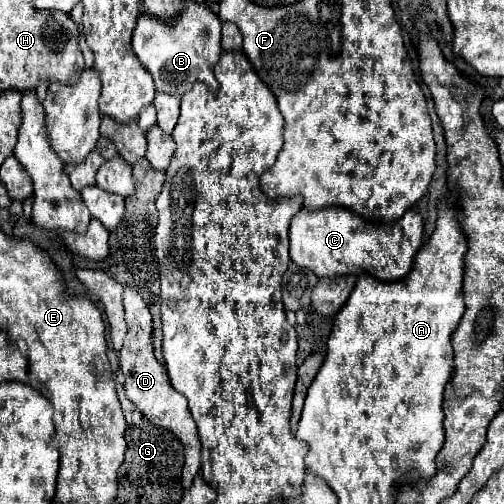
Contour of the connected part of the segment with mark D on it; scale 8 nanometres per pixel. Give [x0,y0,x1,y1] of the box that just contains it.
[119,287,201,489]

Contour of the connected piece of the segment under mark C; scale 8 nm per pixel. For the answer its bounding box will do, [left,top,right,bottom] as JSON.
[291,207,423,281]

